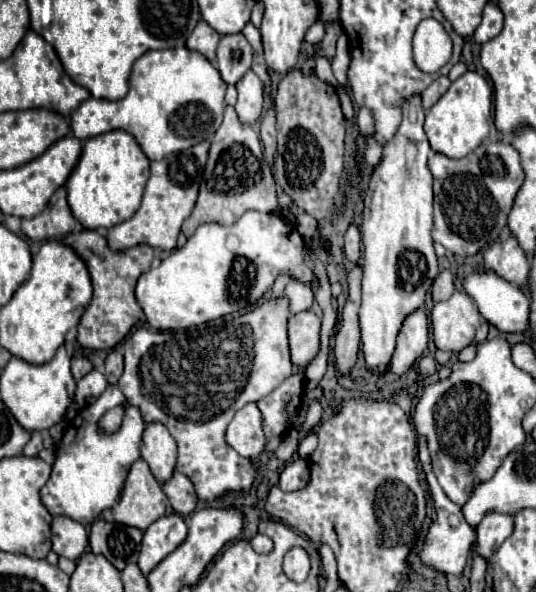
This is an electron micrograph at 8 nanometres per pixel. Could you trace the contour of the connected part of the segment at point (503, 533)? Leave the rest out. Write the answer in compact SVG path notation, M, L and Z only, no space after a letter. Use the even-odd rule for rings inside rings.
M499 513L485 515L481 527L477 529L477 539L471 547L471 553L489 561L493 553L499 549L499 545L511 535L511 531L513 531L513 515Z

